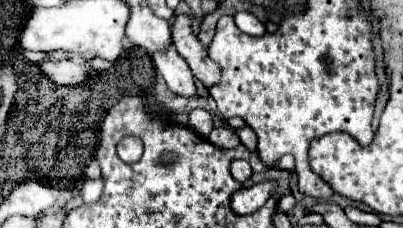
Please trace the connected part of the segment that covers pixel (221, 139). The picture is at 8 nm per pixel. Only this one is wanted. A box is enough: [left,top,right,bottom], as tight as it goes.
[208,127,240,149]

